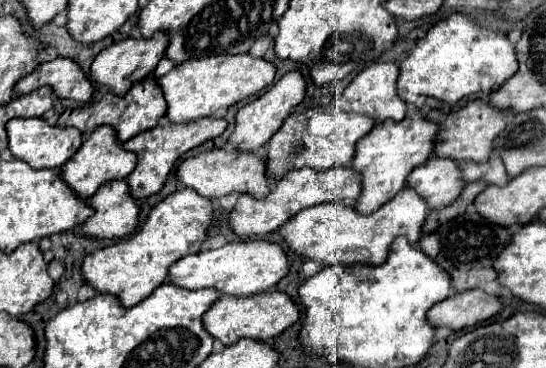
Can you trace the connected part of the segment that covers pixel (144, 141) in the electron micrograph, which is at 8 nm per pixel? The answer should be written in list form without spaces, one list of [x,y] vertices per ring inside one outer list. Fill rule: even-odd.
[[[200,118],[200,120],[188,122],[188,124],[170,124],[170,122],[168,124],[158,124],[152,130],[140,132],[138,136],[124,142],[124,150],[134,152],[136,158],[138,158],[138,164],[136,164],[134,172],[126,178],[130,194],[136,200],[144,200],[144,198],[156,194],[164,186],[164,180],[166,180],[168,172],[174,168],[176,160],[182,154],[186,154],[188,150],[220,136],[224,130],[226,130],[226,122],[222,118]]]

